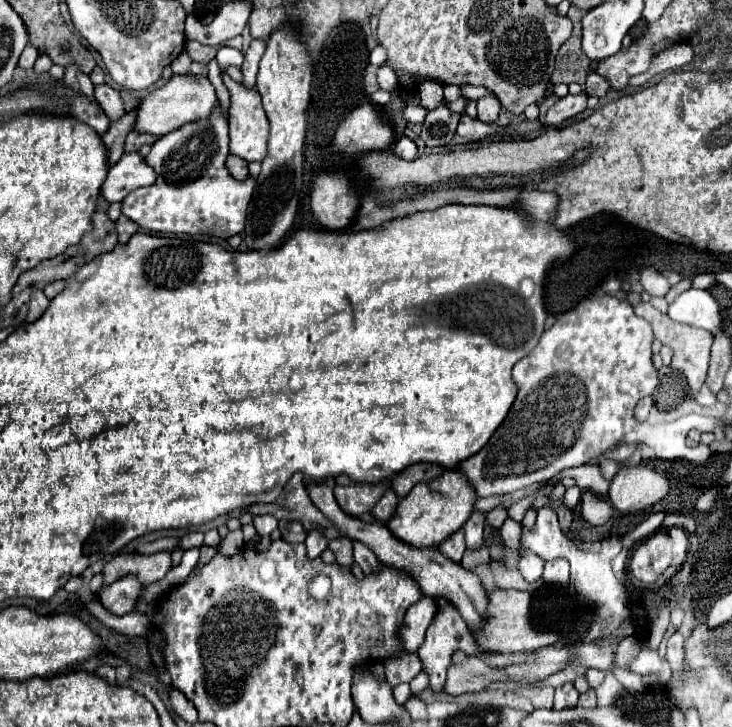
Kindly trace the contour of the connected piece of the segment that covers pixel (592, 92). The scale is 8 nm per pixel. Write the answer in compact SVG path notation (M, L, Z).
M592 72L588 78L586 78L586 84L584 84L584 92L588 96L596 96L596 98L602 98L606 92L610 90L610 86L606 84L606 80L602 76L598 76L596 72Z

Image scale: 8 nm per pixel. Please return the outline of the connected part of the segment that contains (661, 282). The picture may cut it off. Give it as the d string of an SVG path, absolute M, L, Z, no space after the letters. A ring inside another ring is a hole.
M643 268L640 272L640 284L652 296L664 296L670 290L668 280L655 268Z

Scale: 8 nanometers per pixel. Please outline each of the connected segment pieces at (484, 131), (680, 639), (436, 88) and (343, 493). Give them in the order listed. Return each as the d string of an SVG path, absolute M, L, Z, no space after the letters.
M462 114L462 120L458 124L458 134L472 138L472 140L480 140L480 138L488 136L488 124L482 124L480 120L474 120L474 118L468 118L466 114Z
M680 632L674 634L674 638L666 638L666 644L668 644L668 650L666 650L666 660L672 668L672 672L680 672L682 666L684 666L684 636Z
M424 80L418 84L418 92L422 96L422 106L426 110L438 106L438 102L444 100L444 94L442 94L442 84L434 82L434 80Z
M390 482L382 484L352 484L352 486L336 486L334 496L340 508L350 516L362 516L370 512L372 506L380 500L380 496L390 488Z

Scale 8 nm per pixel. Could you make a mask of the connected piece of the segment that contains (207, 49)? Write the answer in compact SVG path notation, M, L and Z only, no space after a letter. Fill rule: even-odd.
M188 42L186 52L188 52L188 56L192 58L192 62L208 64L208 62L216 56L218 48L220 48L220 46L202 46L202 44L198 44L198 42Z

